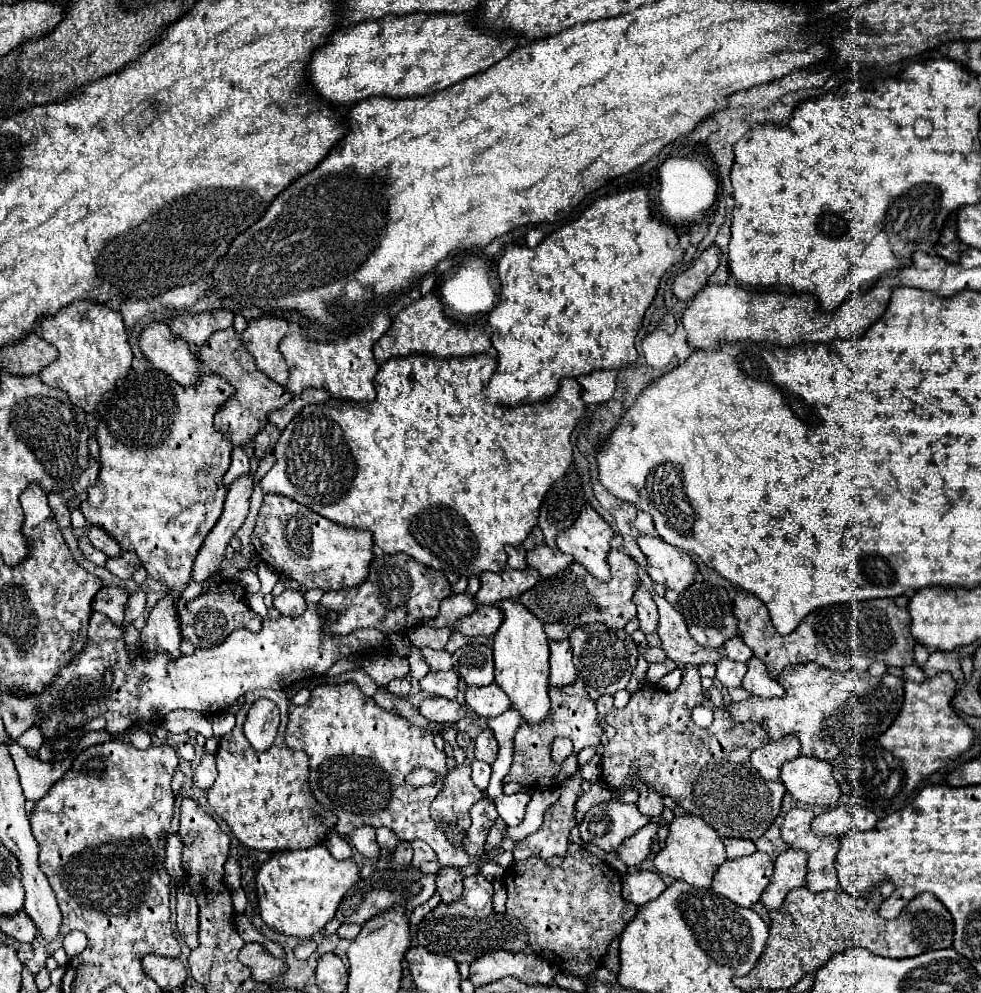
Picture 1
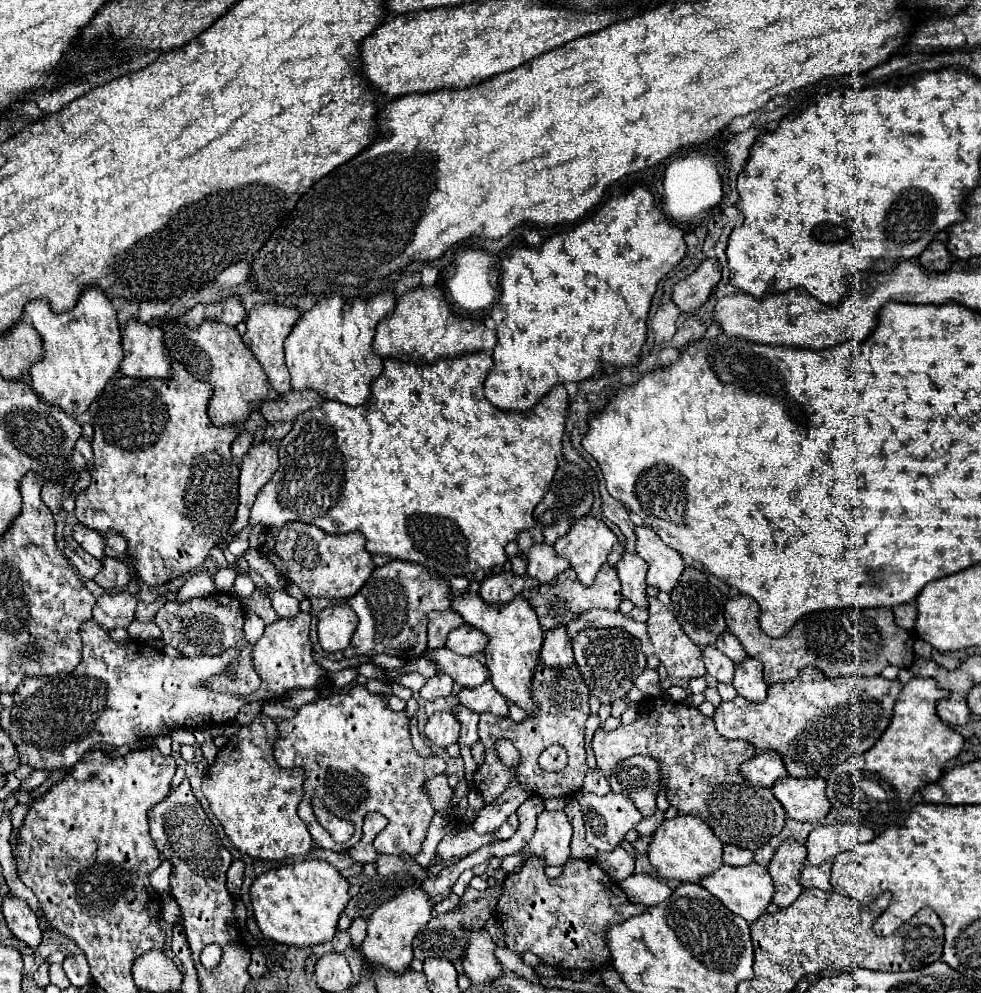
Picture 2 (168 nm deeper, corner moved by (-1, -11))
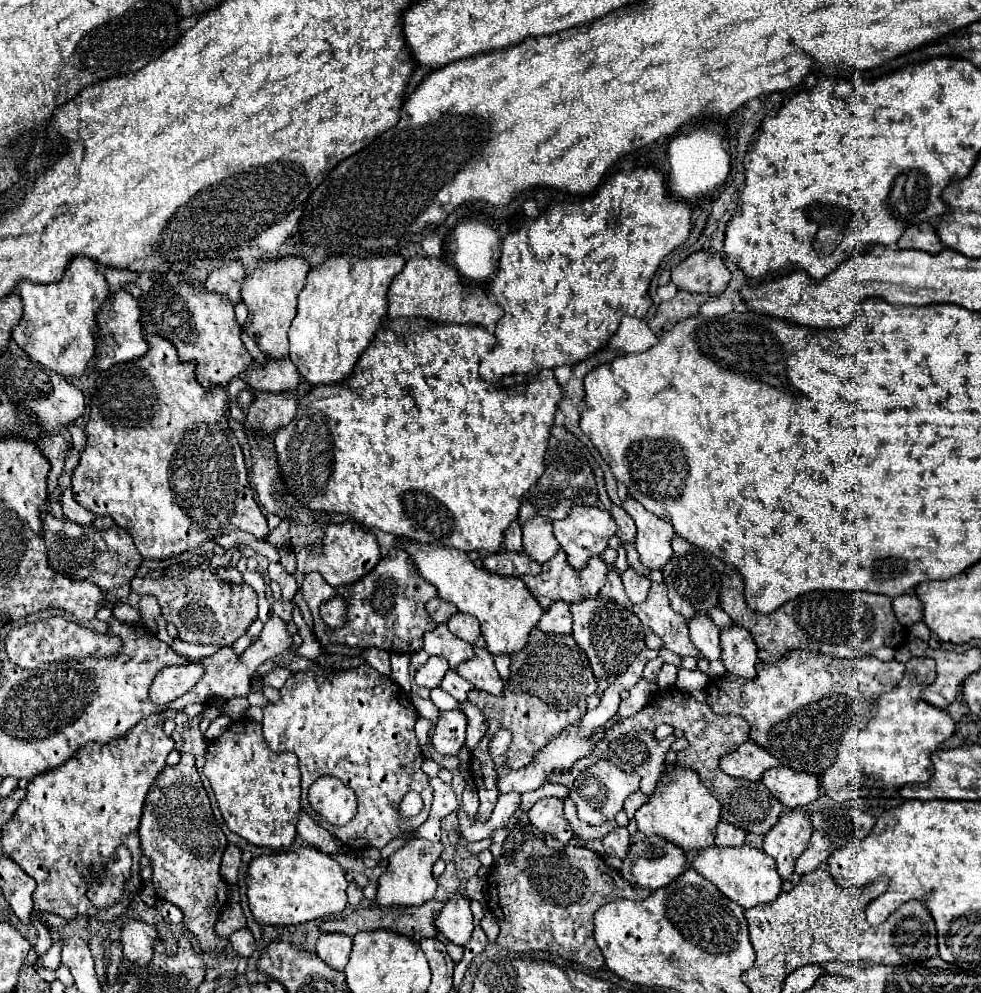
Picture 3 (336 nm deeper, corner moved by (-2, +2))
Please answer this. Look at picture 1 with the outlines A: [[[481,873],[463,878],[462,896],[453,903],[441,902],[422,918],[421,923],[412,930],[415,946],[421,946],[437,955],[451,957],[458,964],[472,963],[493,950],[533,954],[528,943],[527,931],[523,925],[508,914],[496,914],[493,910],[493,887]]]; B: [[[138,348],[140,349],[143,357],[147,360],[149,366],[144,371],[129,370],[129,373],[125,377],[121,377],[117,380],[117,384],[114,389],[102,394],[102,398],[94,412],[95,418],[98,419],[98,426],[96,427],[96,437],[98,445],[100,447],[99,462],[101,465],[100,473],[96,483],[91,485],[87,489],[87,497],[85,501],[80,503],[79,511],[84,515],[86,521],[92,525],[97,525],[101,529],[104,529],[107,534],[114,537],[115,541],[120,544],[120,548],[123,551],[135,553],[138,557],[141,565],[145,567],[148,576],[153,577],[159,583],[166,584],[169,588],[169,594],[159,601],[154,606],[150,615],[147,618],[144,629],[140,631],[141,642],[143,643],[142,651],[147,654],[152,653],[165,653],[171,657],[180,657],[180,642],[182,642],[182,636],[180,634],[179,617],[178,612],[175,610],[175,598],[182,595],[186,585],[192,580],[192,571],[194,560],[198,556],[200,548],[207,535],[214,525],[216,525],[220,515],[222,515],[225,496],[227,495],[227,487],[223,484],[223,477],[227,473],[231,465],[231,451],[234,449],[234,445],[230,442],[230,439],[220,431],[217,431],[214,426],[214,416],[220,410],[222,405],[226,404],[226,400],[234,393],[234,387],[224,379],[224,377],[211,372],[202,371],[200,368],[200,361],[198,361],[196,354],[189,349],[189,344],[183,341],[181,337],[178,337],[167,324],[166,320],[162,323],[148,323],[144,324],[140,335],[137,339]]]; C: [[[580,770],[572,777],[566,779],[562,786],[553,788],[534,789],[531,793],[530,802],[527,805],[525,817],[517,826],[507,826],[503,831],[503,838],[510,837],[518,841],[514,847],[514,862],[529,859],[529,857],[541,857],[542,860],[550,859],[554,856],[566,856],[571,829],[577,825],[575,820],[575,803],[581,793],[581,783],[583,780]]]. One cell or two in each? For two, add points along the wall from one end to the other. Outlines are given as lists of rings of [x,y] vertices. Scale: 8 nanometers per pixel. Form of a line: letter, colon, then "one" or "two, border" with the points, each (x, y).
A: one
B: two, border (149, 366), (151, 365), (162, 370), (183, 385), (192, 384), (203, 371)
C: two, border (559, 788), (559, 795), (543, 813), (540, 826), (533, 833), (518, 842)

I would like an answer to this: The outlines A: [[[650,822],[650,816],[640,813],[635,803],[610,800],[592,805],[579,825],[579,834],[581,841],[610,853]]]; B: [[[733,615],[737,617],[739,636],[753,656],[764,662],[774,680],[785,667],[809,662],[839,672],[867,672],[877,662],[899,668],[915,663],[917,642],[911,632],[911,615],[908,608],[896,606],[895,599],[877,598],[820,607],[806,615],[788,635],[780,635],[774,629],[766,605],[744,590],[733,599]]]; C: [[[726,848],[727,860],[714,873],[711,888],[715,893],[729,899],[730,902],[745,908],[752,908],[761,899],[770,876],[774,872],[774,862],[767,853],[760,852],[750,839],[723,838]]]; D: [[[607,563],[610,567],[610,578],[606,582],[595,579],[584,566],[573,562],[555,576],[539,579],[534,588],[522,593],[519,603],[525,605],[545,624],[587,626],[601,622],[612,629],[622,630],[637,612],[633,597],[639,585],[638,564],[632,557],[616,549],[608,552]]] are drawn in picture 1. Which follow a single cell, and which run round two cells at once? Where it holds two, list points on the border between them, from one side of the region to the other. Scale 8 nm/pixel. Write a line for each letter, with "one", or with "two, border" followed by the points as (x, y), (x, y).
A: one
B: one
C: two, border (756, 852), (738, 858), (727, 858)
D: one

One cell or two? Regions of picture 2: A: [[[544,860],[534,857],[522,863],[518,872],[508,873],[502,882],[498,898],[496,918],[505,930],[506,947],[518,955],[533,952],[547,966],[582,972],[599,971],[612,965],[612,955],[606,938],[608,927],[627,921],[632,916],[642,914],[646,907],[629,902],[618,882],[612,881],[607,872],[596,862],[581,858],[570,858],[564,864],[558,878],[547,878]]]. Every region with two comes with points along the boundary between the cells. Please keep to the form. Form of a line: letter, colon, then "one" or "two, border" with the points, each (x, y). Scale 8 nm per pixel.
A: one

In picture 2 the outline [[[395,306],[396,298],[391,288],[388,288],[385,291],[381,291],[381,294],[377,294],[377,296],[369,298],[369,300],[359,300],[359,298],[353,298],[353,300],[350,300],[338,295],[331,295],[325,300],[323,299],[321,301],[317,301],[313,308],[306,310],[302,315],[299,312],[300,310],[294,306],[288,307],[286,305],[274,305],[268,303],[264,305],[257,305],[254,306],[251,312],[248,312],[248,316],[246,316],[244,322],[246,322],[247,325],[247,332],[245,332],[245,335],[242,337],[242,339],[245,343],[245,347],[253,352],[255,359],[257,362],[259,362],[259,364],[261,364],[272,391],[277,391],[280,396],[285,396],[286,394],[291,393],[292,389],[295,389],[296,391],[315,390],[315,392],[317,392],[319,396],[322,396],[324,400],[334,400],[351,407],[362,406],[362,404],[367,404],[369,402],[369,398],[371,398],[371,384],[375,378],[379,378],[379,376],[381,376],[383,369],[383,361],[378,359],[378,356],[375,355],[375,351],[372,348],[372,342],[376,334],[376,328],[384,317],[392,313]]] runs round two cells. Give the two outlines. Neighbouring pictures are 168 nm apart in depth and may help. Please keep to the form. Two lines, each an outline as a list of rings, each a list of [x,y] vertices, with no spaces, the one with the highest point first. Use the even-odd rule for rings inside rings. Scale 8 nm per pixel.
[[[391,288],[369,300],[353,300],[331,295],[297,319],[284,342],[284,360],[292,389],[315,390],[324,400],[362,406],[371,398],[371,384],[381,376],[383,361],[372,348],[376,328],[396,306]]]
[[[267,303],[254,306],[251,312],[248,312],[248,316],[244,321],[247,325],[247,332],[242,337],[245,347],[253,352],[255,359],[261,364],[272,391],[277,391],[280,396],[285,396],[292,392],[290,375],[284,360],[284,342],[285,338],[293,330],[293,325],[297,323],[297,319],[301,317],[299,311],[294,306],[288,307],[286,305]]]

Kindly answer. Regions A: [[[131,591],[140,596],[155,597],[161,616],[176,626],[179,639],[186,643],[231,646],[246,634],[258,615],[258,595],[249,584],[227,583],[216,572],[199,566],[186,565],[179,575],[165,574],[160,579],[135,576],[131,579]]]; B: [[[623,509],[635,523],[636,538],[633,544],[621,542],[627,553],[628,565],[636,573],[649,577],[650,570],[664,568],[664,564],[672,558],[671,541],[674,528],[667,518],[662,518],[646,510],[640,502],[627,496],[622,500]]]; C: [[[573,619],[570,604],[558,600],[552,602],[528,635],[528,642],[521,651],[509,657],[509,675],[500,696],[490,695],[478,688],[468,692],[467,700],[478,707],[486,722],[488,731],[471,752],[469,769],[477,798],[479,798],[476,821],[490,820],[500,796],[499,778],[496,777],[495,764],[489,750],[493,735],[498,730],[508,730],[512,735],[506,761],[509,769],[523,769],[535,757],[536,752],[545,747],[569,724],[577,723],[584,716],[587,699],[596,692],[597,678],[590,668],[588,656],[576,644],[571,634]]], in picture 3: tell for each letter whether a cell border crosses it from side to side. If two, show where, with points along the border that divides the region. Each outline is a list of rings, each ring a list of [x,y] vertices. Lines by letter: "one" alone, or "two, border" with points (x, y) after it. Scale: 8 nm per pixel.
A: one
B: two, border (632, 544), (639, 555), (639, 561), (650, 569)
C: two, border (537, 628), (544, 632), (570, 633)

